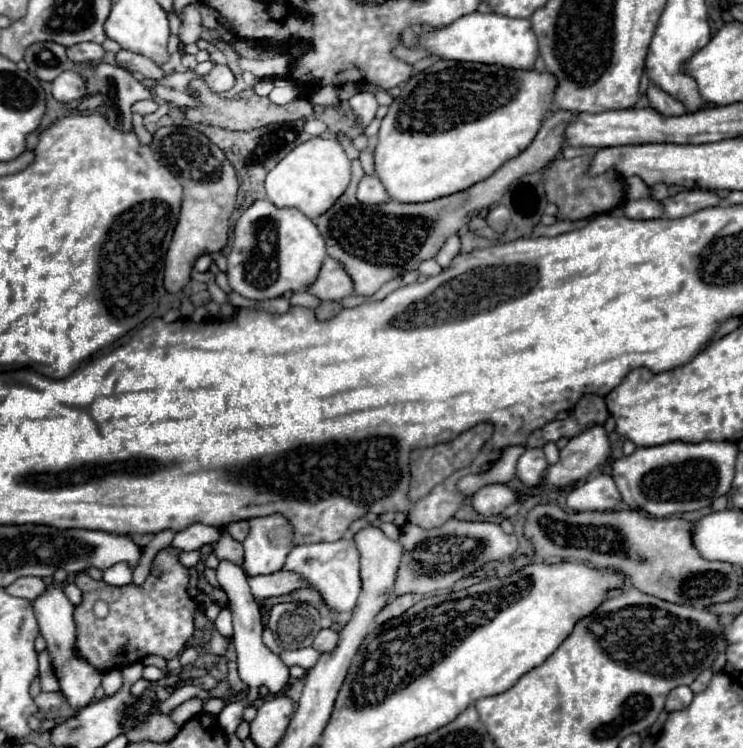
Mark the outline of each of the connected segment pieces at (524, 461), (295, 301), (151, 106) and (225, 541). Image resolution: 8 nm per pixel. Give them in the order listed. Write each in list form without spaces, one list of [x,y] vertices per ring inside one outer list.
[[[529,448],[517,462],[517,476],[527,486],[537,486],[541,482],[541,474],[545,470],[547,460],[541,448]]]
[[[299,290],[291,296],[291,304],[293,306],[301,306],[301,308],[309,308],[309,310],[317,310],[321,306],[321,300],[317,296],[313,296],[311,292]]]
[[[141,100],[141,102],[135,102],[133,104],[133,112],[139,112],[139,114],[151,114],[151,112],[157,112],[159,104],[155,100]]]
[[[221,534],[221,540],[217,542],[213,554],[219,560],[227,560],[237,566],[243,566],[243,546],[241,546],[241,542],[229,538],[229,534]]]

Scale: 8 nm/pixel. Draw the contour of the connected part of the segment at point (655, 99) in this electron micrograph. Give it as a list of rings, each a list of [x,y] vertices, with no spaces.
[[[649,82],[649,88],[647,88],[647,98],[649,98],[649,106],[653,106],[655,110],[659,110],[661,114],[665,116],[673,116],[673,114],[683,114],[685,112],[685,106],[675,100],[673,96],[669,96],[667,92],[663,92],[657,84]]]

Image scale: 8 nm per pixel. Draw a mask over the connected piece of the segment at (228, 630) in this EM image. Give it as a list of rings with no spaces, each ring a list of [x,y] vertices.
[[[223,608],[214,621],[215,628],[224,637],[231,637],[233,634],[232,614],[229,608]]]

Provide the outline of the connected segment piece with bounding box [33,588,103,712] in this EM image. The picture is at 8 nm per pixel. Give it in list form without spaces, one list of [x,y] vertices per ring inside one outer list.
[[[49,588],[49,594],[41,594],[41,598],[37,598],[37,602],[33,602],[33,608],[35,608],[41,636],[47,640],[47,652],[51,656],[51,664],[53,664],[55,676],[61,686],[61,694],[71,704],[71,708],[75,712],[79,712],[81,708],[91,704],[93,694],[95,694],[97,686],[101,684],[103,672],[99,672],[85,658],[77,656],[77,644],[75,644],[77,642],[77,626],[73,620],[75,606],[67,600],[67,596],[59,588]]]

